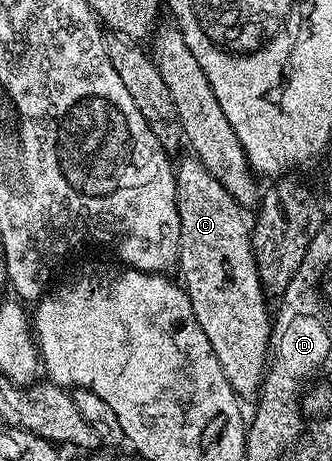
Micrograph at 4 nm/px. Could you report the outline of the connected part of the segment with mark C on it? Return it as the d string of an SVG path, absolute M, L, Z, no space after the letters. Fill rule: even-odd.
M189 157L182 167L178 166L175 171L177 177L177 212L179 213L179 221L181 222L181 244L179 245L179 253L177 254L177 267L181 276L180 282L183 284L185 292L189 294L191 301L191 309L195 313L195 317L199 321L199 325L203 329L203 333L207 333L207 337L211 341L211 349L215 353L215 357L219 361L219 365L223 365L223 373L227 377L227 381L233 387L233 392L238 397L245 395L256 396L261 390L262 378L266 372L266 355L269 349L269 334L271 326L271 307L265 304L266 288L262 284L261 274L257 271L256 257L253 256L252 245L250 243L250 224L245 224L243 208L240 203L234 201L231 193L227 193L227 189L223 189L223 185L211 174L210 171L196 158Z

